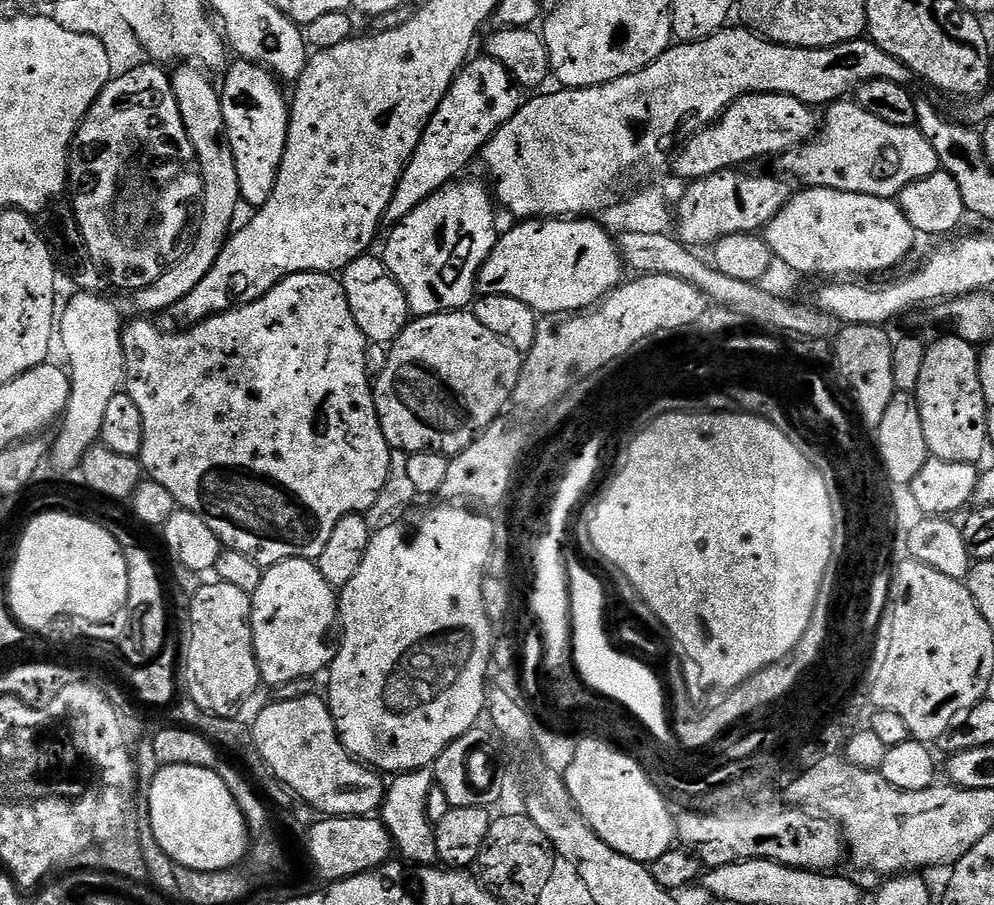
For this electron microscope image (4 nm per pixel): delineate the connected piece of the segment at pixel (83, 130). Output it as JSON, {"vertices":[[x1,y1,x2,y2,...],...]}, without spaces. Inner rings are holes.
{"vertices":[[145,62,138,66,138,70,130,70,130,74,113,78,102,89,94,106,80,123,74,144,71,157,79,158,80,161,77,164,75,161,68,170,68,199,72,202,72,218,80,227,80,233,88,247,87,259,107,274,110,286,112,284,120,290,130,290,129,292,140,291,157,281,169,266,188,251,202,210,200,201,204,195,204,184,197,180,197,173,193,169,185,172,174,164,166,166,152,175,150,186,144,188,130,174,130,160,136,150,143,147,168,160,193,159,192,143,186,134,182,114,174,98,171,75,163,67],[192,181,192,188,187,189,188,182]]}

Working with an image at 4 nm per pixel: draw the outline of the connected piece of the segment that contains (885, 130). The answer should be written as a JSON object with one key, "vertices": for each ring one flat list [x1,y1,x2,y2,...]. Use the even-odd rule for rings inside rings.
{"vertices":[[848,98,827,105,826,112,828,117,825,120,823,117,822,134,779,157,779,171,792,172,793,181,801,180,801,185,810,188,896,198,910,182,941,171,934,146,926,142,919,128,890,126,890,122,866,114,862,106]]}

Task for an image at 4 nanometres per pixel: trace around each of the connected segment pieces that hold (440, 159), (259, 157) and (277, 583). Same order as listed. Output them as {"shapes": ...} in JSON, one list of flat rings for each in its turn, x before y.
{"shapes":[[[491,58,476,59,469,59,468,63,461,68,456,75,456,81,453,82,452,88,444,95,438,110,434,110,430,122,424,127,422,138,418,142,414,154,405,164,402,178,390,198,390,206,386,206,386,214,383,219,385,225,401,224,417,206,426,202,426,198,430,198,439,188,443,188,445,184,450,184,457,179,463,173,460,171,475,156,477,159,483,153,485,144,488,143,493,134,506,122,510,122,510,118,514,118,514,114,519,110,522,103,522,92,511,74,506,70,506,66,502,66,497,60]],[[241,59,235,63,227,65,223,73,224,85,221,83,218,91,224,129,230,150,234,150,234,166,238,166,240,199,245,205,249,204,249,209,255,210,268,201,276,185,282,154,286,150,290,104,286,92,284,96,280,89,283,88,281,81,261,64,251,64,249,60]],[[283,560,265,571,262,582,252,598,252,641,256,651,256,661,261,681,275,686,294,682,298,678,316,678,332,663,333,645,328,645,328,631,338,620,337,593,322,578,315,563,310,560]]]}

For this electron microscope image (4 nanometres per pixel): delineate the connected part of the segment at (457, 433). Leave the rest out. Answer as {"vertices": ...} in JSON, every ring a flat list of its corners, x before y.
{"vertices":[[457,310,455,312,439,312,433,316,422,316,413,319,402,330,402,334,397,340,392,341,387,349,388,357,384,360,384,369,380,372,380,377,374,380,374,395,376,397,376,413,380,419,382,426,382,434,386,438,386,442,393,449,409,454,414,452,443,452,445,456,451,458,456,453,461,452,463,448,469,448,481,435,488,429,492,423,501,419,504,407,507,406,508,400,513,399,516,391,516,383,520,377,520,366,522,363,522,353,514,346,510,346,502,338,498,338,498,334,494,334,494,330,486,330,486,326,482,326,482,322,478,322,478,318,471,311]]}

